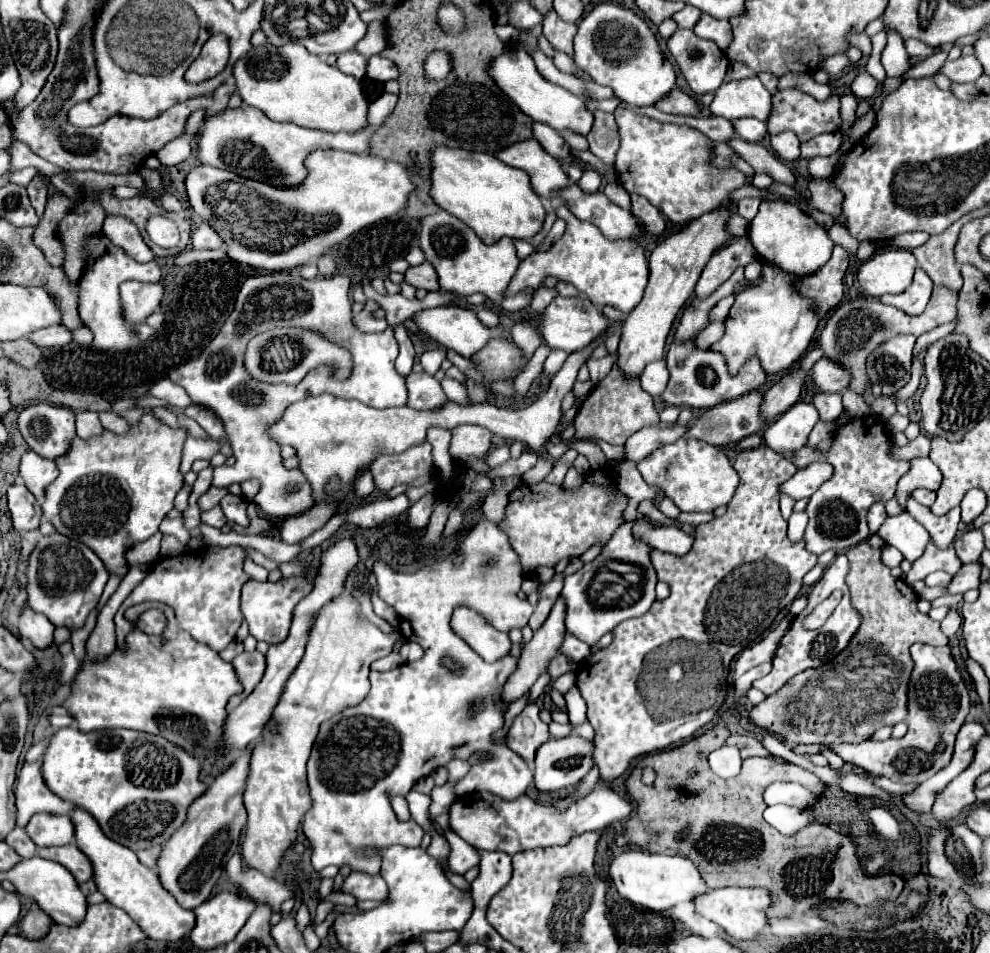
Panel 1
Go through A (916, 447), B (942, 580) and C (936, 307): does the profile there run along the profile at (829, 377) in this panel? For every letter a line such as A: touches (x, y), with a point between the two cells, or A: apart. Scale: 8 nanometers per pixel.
A: apart
B: apart
C: touches (842, 366)

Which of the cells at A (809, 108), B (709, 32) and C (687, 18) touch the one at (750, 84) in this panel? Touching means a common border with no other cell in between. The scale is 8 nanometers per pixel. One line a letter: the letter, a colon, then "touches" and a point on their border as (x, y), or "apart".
A: touches (772, 108)
B: apart
C: apart

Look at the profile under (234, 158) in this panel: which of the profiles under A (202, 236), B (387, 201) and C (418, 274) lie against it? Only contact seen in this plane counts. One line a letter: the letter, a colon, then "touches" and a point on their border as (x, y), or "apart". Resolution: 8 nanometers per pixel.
A: apart
B: touches (283, 187)
C: apart

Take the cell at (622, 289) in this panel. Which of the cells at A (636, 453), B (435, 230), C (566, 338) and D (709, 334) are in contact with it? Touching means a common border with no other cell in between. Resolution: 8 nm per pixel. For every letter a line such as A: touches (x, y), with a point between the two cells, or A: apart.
A: apart
B: touches (513, 278)
C: touches (590, 301)
D: apart

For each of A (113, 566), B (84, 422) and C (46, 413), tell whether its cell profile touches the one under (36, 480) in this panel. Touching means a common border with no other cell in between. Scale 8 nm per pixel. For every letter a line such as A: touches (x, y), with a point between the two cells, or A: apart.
A: touches (53, 480)
B: apart
C: touches (41, 455)

